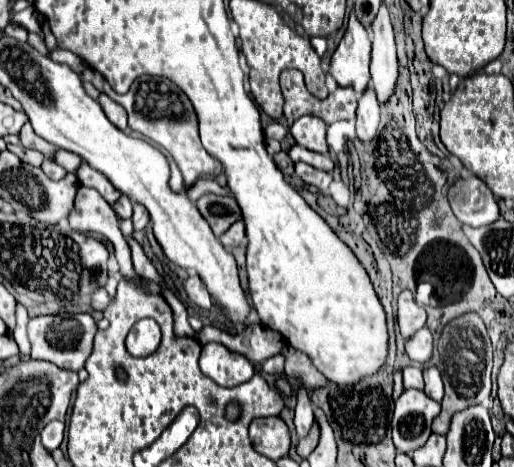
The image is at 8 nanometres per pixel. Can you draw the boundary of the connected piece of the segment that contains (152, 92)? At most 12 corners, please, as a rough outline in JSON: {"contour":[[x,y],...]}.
{"contour":[[91,68],[83,80],[121,104],[131,130],[173,156],[187,186],[223,172],[197,136],[177,84],[143,74],[123,96]]}

